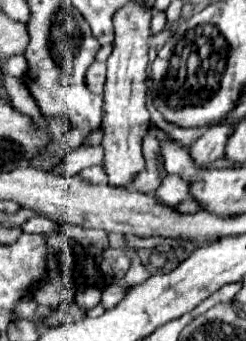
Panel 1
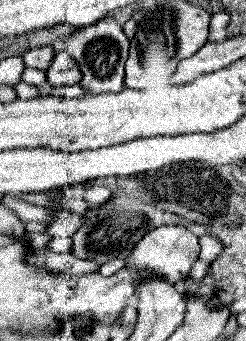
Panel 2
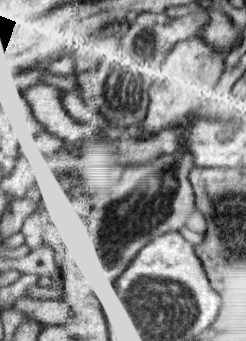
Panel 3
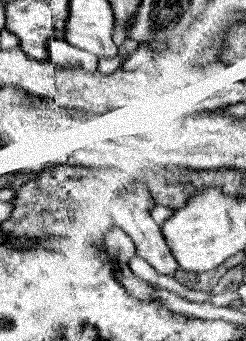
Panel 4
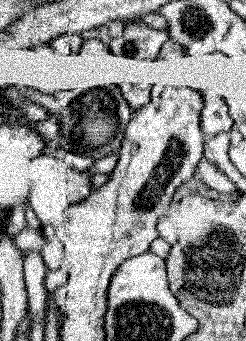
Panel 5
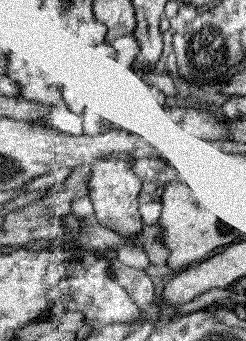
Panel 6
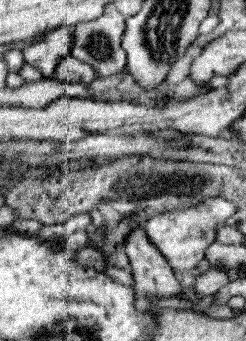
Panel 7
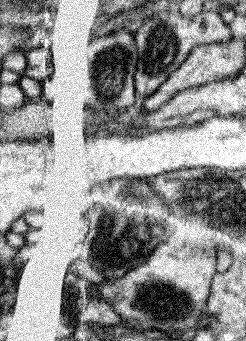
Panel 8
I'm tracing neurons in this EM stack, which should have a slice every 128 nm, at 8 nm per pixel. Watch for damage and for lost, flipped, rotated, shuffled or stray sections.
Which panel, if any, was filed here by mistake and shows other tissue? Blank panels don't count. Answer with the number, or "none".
none

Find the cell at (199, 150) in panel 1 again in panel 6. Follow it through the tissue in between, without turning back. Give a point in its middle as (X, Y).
(238, 106)

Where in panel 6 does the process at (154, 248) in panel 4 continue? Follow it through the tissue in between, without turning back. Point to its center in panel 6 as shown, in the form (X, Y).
(115, 189)

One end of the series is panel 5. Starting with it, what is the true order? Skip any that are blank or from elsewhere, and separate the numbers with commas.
5, 3, 8, 2, 7, 4, 6, 1

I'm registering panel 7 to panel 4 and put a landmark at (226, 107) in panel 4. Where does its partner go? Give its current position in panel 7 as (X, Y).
(221, 108)

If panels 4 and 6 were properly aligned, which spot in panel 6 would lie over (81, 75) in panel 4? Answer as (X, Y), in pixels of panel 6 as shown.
(77, 107)

